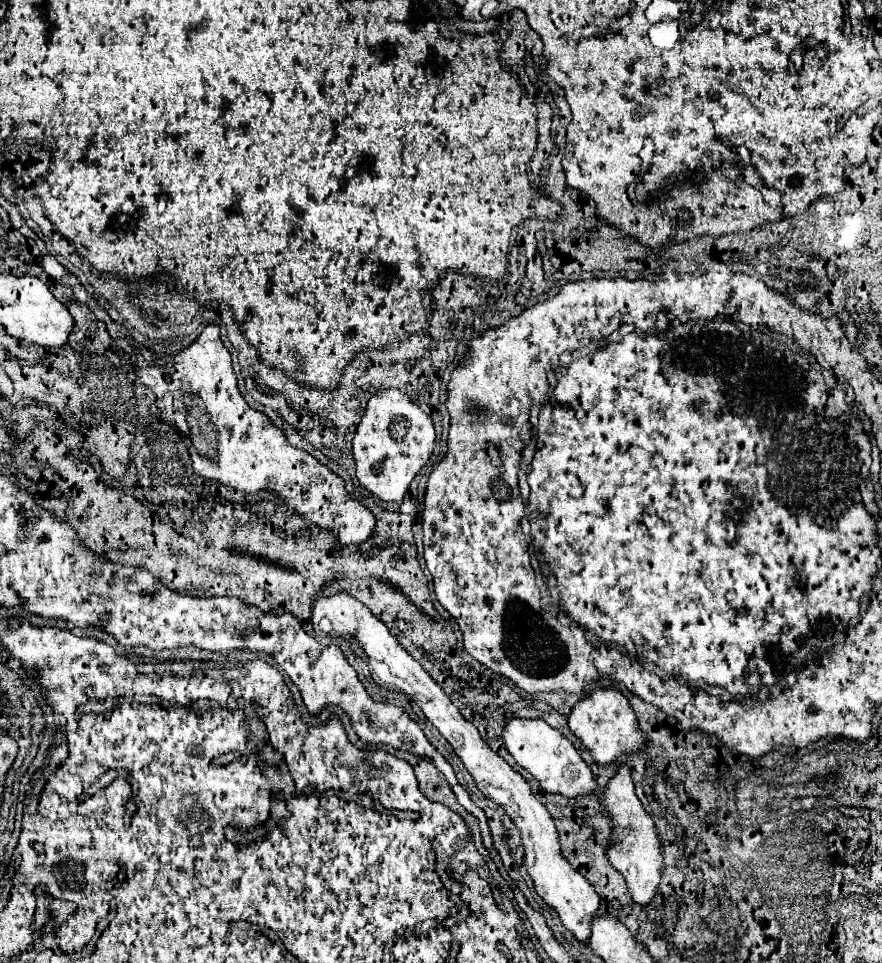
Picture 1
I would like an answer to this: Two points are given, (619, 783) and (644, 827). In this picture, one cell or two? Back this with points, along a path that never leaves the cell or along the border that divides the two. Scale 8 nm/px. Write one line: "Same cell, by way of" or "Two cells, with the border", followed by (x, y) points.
Same cell, by way of (634, 805)

